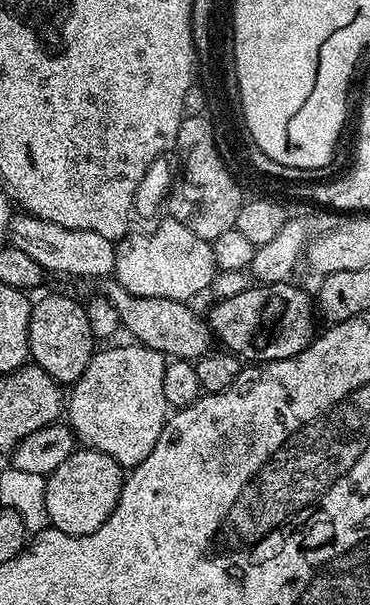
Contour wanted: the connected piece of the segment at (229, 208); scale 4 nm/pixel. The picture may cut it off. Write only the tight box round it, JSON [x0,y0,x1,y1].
[168,115,243,241]

